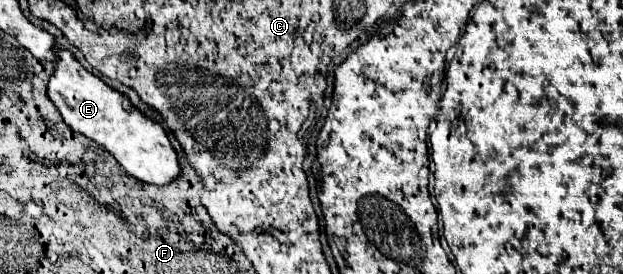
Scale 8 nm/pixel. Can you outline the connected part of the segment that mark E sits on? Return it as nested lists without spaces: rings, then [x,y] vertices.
[[[55,47],[55,55],[57,63],[47,83],[47,97],[61,113],[67,127],[105,147],[131,177],[153,185],[171,183],[179,175],[179,163],[165,129],[135,109],[125,95],[105,85],[93,73],[85,71],[67,49]]]

